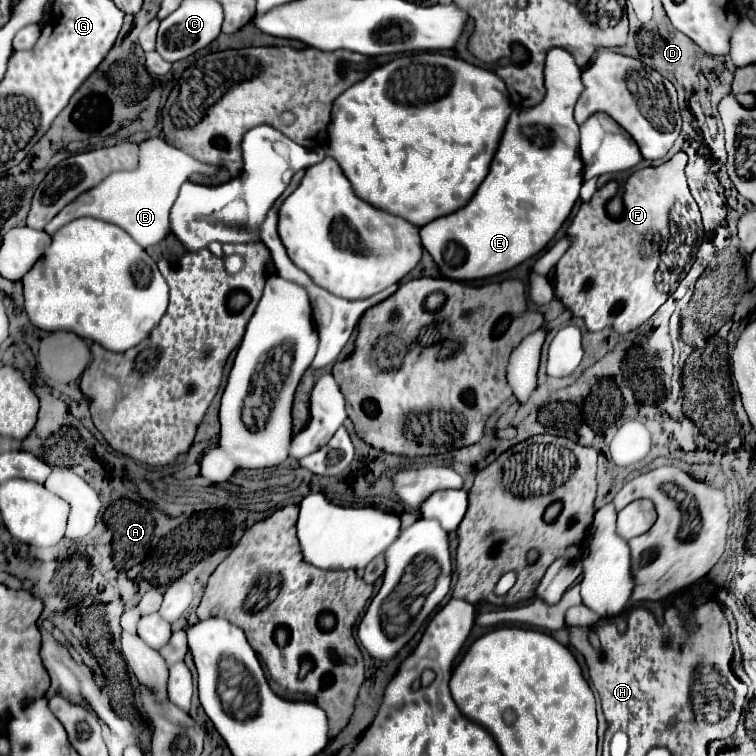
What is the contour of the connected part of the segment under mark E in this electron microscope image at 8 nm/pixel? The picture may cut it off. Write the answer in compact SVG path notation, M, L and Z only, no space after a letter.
M554 47L548 57L546 57L546 67L544 67L544 77L546 77L546 97L540 105L536 107L530 107L530 109L516 109L512 115L510 115L510 121L506 125L506 131L502 135L502 141L500 141L500 147L492 159L492 165L490 165L490 175L482 181L482 185L478 187L478 191L474 193L474 197L470 199L470 203L466 207L462 207L460 211L454 211L452 215L444 215L428 225L424 225L420 229L420 239L422 239L422 245L426 247L426 251L432 255L434 263L438 265L440 273L446 277L446 279L454 279L454 281L472 281L472 279L484 279L484 277L492 277L492 275L498 275L498 273L504 273L516 265L520 265L522 261L526 261L528 257L540 253L548 241L556 235L556 231L562 227L562 223L568 219L576 199L578 199L578 193L580 193L580 187L582 187L582 163L580 163L580 155L578 155L578 125L574 121L574 105L580 97L580 93L584 91L584 85L582 85L582 69L576 65L576 61L572 59L572 55L566 51L566 49L560 49L560 47Z

